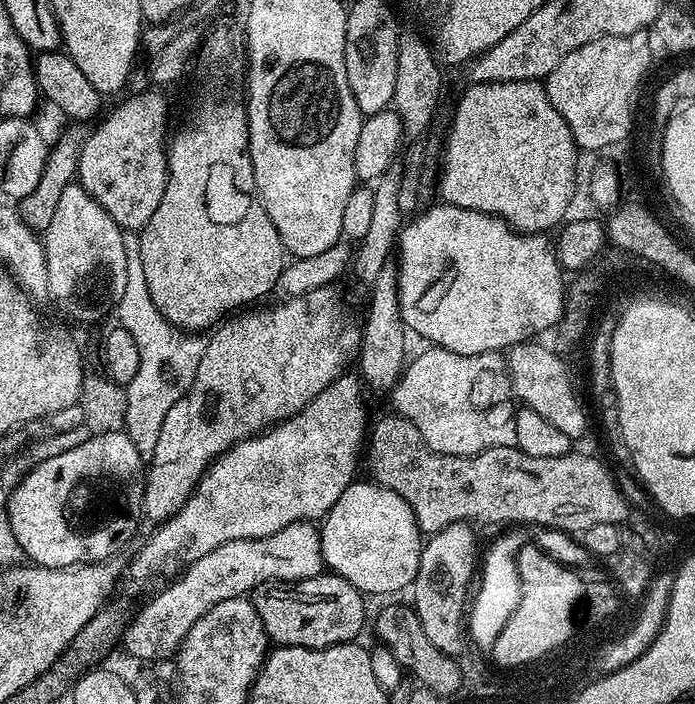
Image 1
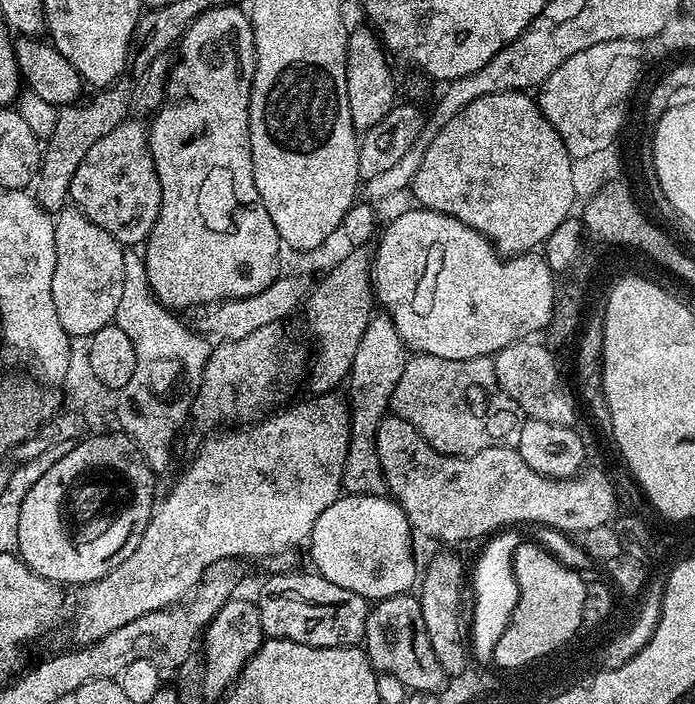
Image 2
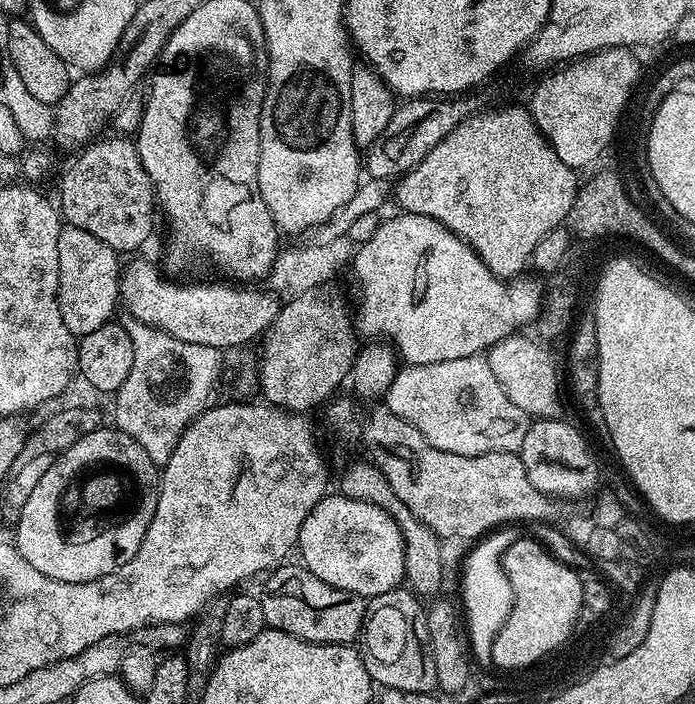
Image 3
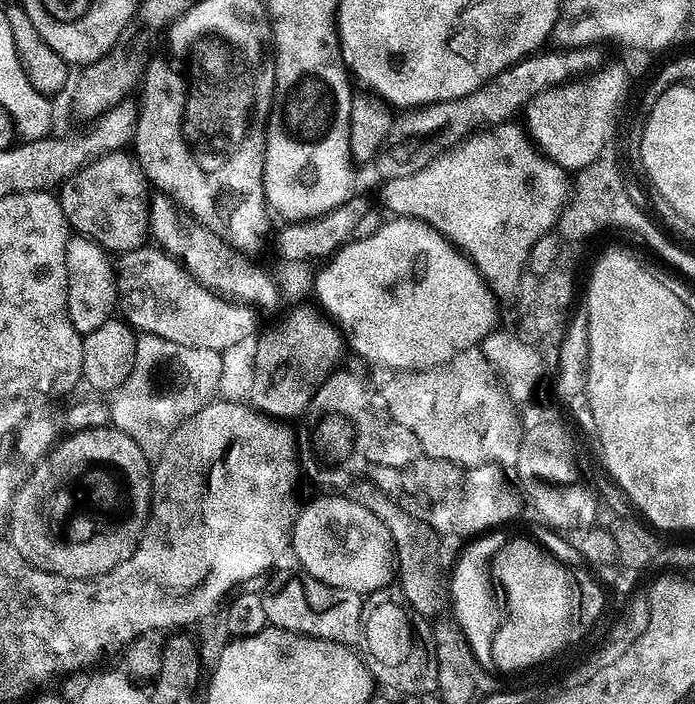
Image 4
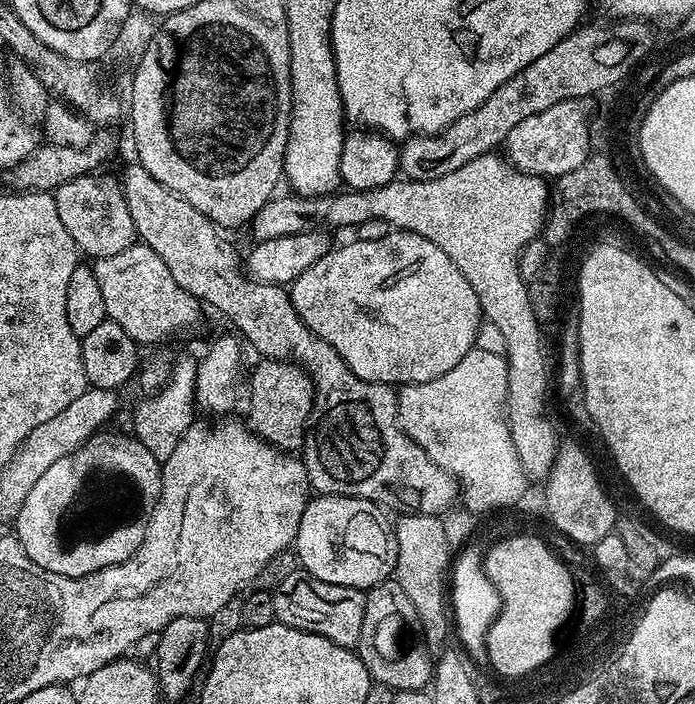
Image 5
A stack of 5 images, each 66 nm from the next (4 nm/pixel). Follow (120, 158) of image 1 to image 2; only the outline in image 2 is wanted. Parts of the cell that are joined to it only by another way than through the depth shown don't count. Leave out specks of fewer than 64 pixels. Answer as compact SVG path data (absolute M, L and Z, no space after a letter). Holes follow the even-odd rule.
M129 118L110 130L86 153L74 170L74 182L68 191L71 203L79 208L94 226L102 226L118 243L140 246L152 233L156 211L160 208L160 183L152 156L148 153L148 129Z

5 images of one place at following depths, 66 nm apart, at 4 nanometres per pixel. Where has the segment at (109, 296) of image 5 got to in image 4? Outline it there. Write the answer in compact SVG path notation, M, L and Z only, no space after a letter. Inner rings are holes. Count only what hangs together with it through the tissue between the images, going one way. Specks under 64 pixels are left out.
M157 246L119 253L114 260L114 281L119 315L137 333L166 338L166 342L178 342L178 346L194 346L221 354L257 335L256 320L247 307L224 300L201 287L184 271L179 260Z

